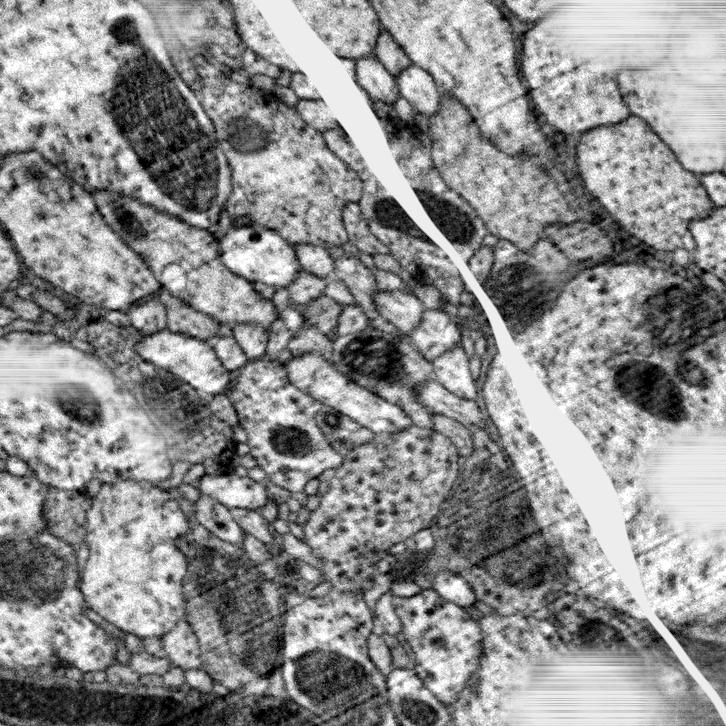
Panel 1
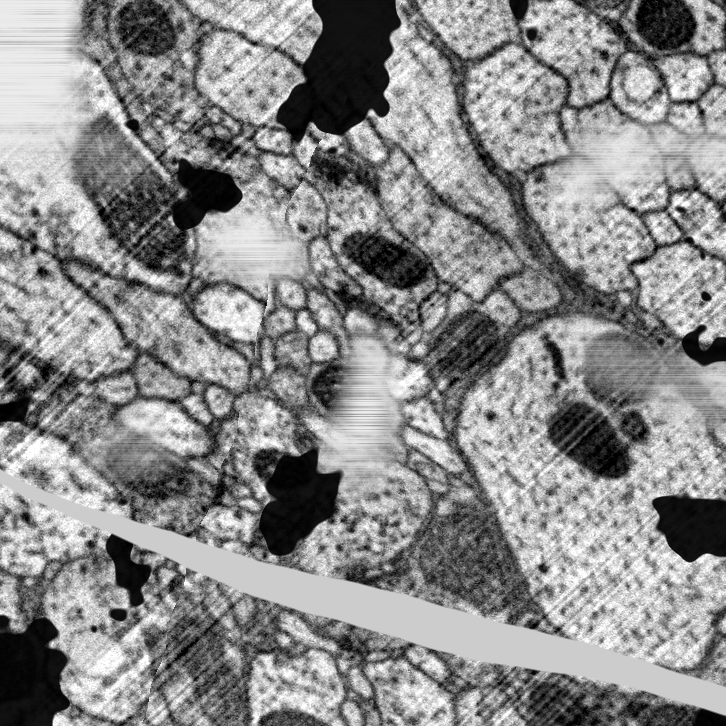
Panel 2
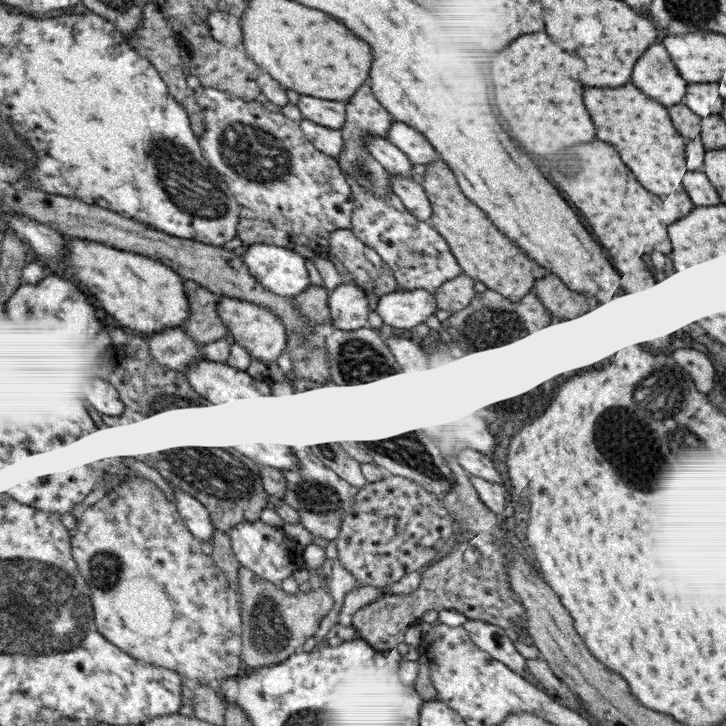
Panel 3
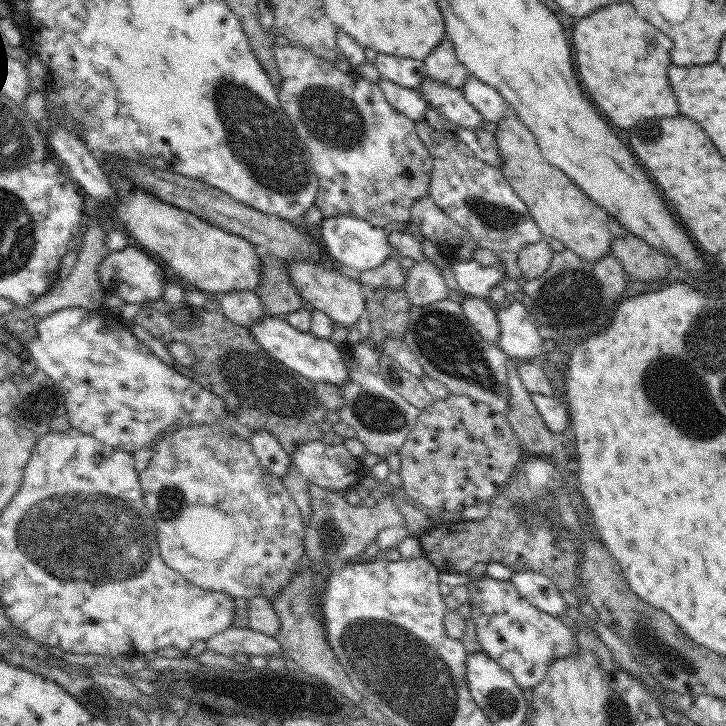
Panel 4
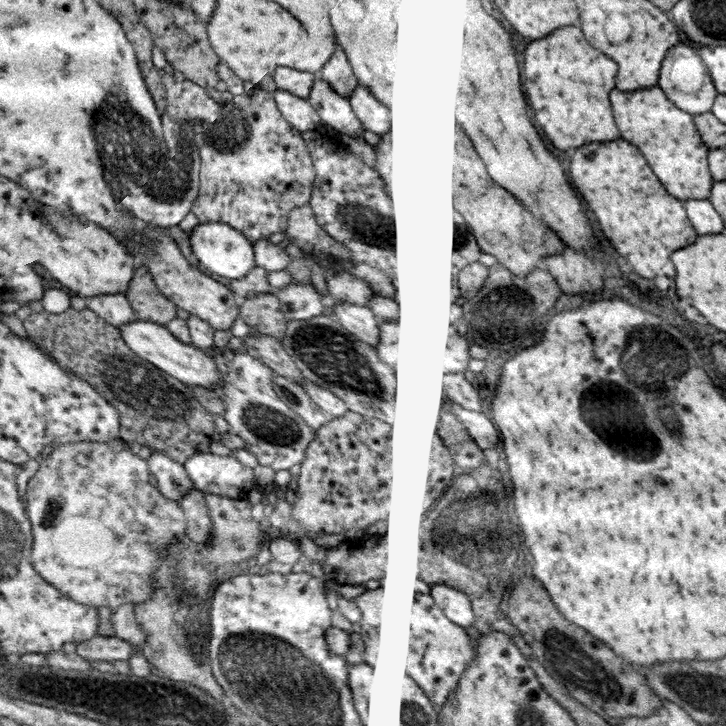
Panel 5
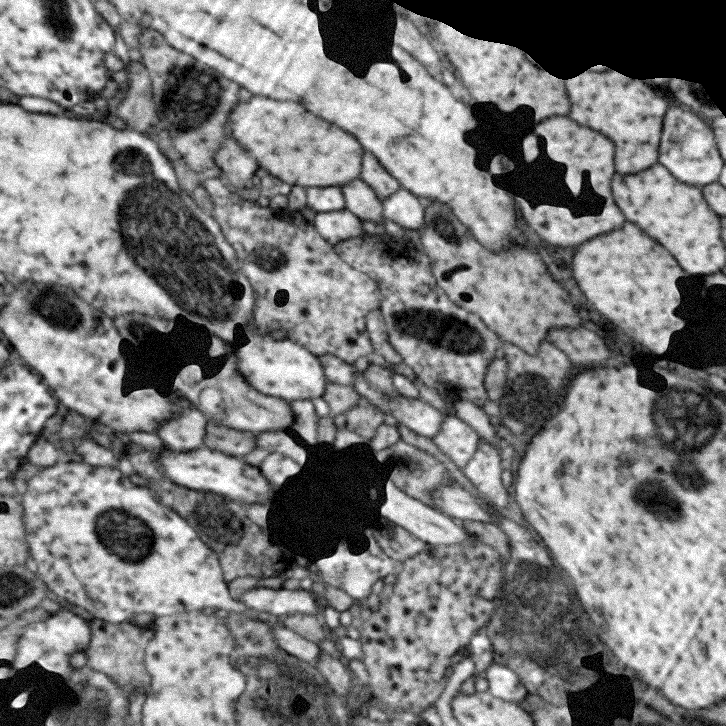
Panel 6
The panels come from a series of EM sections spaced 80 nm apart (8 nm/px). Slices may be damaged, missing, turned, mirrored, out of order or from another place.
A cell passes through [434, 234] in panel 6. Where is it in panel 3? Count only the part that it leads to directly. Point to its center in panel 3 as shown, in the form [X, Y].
[483, 253]

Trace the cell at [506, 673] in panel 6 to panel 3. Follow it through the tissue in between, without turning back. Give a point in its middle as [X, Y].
[494, 641]

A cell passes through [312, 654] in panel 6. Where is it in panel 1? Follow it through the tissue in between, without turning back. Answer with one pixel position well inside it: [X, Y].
[217, 519]

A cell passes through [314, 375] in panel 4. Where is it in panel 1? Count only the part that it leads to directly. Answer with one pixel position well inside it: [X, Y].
[197, 363]

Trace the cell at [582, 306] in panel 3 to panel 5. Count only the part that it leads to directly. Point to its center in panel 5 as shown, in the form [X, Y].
[574, 275]

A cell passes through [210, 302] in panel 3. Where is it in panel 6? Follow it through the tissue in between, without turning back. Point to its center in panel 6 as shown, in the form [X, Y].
[220, 437]

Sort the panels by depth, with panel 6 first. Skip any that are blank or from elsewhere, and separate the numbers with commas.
6, 1, 2, 5, 4, 3

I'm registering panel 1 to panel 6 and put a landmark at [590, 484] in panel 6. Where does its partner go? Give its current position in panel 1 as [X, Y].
[576, 372]

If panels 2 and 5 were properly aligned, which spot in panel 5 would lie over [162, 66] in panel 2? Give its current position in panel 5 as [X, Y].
[175, 20]

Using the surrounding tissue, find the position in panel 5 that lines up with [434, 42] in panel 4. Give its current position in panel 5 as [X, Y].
[331, 57]

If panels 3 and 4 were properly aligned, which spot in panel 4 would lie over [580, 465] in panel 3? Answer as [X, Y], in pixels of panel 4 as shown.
[630, 412]

